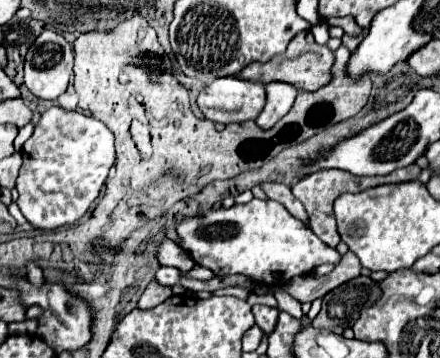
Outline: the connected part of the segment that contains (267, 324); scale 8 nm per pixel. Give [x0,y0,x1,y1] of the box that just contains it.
[252,304,278,334]

